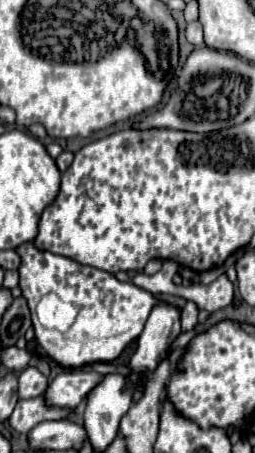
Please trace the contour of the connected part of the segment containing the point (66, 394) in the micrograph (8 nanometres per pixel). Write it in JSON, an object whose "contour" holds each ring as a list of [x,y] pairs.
{"contour":[[[65,369],[47,387],[47,403],[55,407],[77,407],[83,399],[87,399],[87,391],[91,391],[99,379],[103,379],[103,375],[95,371]]]}

